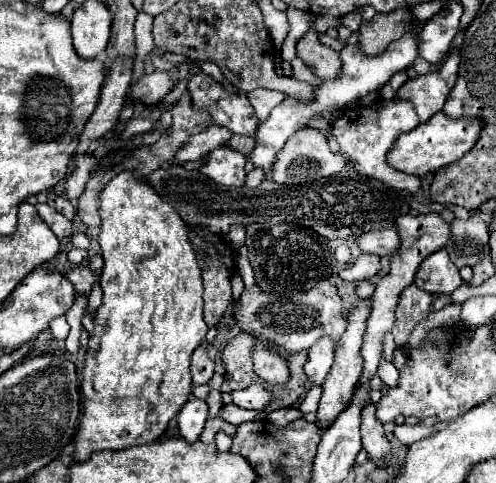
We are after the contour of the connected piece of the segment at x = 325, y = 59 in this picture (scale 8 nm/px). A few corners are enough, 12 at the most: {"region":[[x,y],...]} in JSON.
{"region":[[314,24],[296,42],[296,56],[318,76],[334,78],[338,54],[320,44]]}

